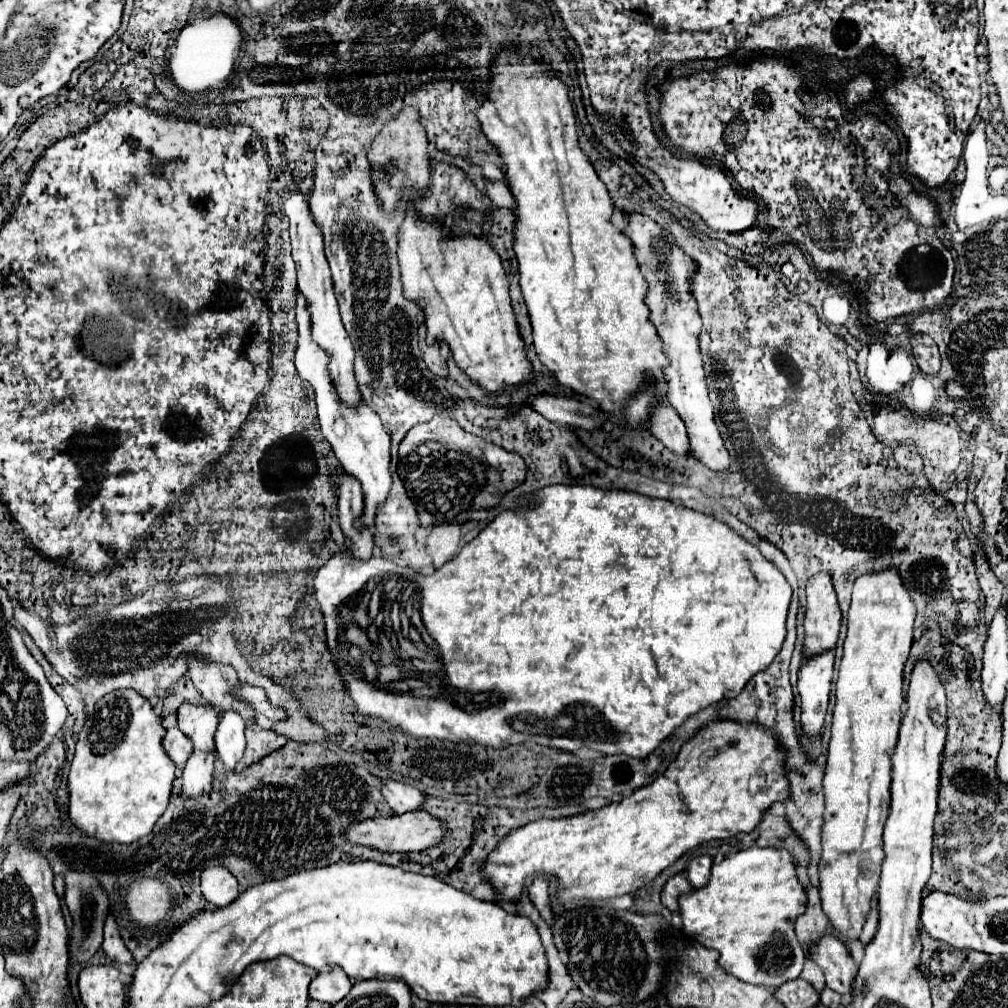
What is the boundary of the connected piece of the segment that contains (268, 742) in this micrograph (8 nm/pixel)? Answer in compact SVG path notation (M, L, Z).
M251 721L247 725L247 733L245 735L247 735L247 749L245 749L243 759L237 765L237 771L241 771L243 767L259 761L261 757L269 755L273 749L279 749L281 745L287 743L285 735L279 735L279 733L275 733L271 729L263 729L255 721Z

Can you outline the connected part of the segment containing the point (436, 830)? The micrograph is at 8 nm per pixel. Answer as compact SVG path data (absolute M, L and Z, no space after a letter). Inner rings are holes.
M415 811L415 813L403 813L403 815L393 815L393 817L375 817L375 819L365 819L365 821L357 821L353 825L349 825L343 833L345 841L355 843L355 845L365 845L371 849L379 849L379 851L401 851L401 853L409 853L409 851L423 851L429 849L431 845L437 845L445 835L443 823L437 821L433 815L425 813L425 811Z

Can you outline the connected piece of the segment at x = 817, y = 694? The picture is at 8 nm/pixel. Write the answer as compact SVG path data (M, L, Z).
M825 651L813 657L807 657L799 669L799 693L801 693L801 725L803 735L813 737L821 731L827 705L829 691L833 679L835 651Z

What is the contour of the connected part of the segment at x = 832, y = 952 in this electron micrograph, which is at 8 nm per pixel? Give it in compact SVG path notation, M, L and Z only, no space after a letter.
M829 933L823 935L819 943L809 949L809 957L821 967L827 987L841 995L853 995L853 981L859 967L839 939Z

